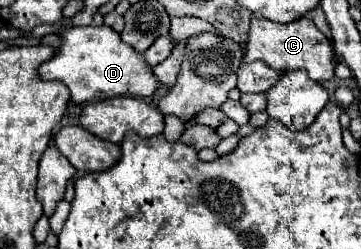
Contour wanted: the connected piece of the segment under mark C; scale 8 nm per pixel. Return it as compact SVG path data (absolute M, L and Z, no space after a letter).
M253 17L249 27L249 41L245 45L245 61L265 61L275 71L291 71L305 69L309 79L327 81L333 77L333 49L325 35L315 27L315 23L307 17L301 17L293 23L271 23L263 17Z

